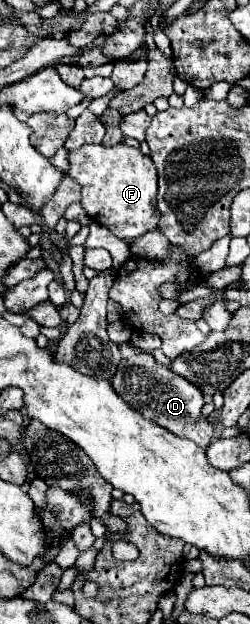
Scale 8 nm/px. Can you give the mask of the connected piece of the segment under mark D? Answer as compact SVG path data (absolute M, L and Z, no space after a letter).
M141 351L131 359L123 359L115 377L111 379L115 391L143 417L157 421L161 427L169 429L179 437L187 437L195 441L199 447L207 449L213 441L213 425L207 419L201 419L201 407L205 405L201 391L185 381L183 377L175 377L165 365L157 363L149 353Z

